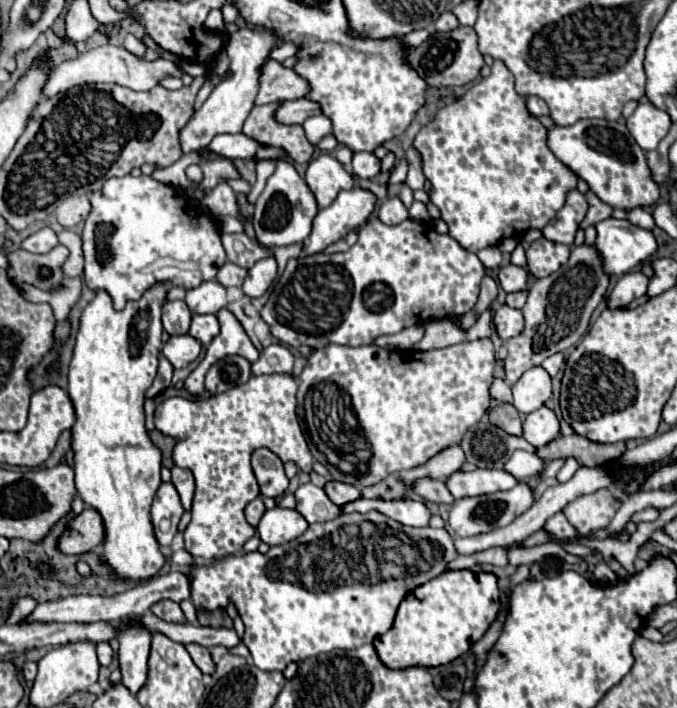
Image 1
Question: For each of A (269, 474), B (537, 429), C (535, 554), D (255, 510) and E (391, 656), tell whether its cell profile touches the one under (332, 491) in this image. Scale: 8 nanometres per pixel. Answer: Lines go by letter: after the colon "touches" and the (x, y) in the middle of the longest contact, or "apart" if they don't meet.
A: apart
B: apart
C: apart
D: apart
E: apart

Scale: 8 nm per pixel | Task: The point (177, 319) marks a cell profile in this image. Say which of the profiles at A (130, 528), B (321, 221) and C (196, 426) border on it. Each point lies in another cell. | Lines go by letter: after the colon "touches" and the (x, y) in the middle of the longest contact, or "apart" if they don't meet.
A: touches (161, 320)
B: apart
C: apart

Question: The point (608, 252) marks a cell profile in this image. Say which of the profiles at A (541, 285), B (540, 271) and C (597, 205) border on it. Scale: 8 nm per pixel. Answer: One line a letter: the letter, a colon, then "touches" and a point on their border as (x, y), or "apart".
A: touches (602, 261)
B: apart
C: touches (603, 220)

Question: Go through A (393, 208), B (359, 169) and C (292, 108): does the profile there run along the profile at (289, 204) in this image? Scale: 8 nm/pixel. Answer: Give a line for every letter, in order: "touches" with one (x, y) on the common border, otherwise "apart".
A: apart
B: apart
C: apart

